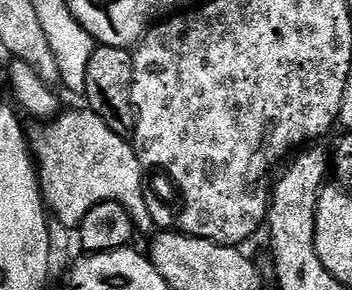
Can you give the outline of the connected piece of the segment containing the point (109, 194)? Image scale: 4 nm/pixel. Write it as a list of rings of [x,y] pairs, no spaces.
[[[81,108],[81,110],[63,111],[53,120],[43,123],[42,128],[30,136],[30,146],[40,175],[40,191],[44,197],[45,205],[58,218],[59,222],[72,230],[77,229],[88,212],[100,202],[120,202],[126,211],[131,214],[135,229],[139,232],[150,233],[155,229],[150,217],[150,210],[146,206],[144,191],[143,159],[129,139],[122,138],[114,132],[109,125],[93,110]]]

